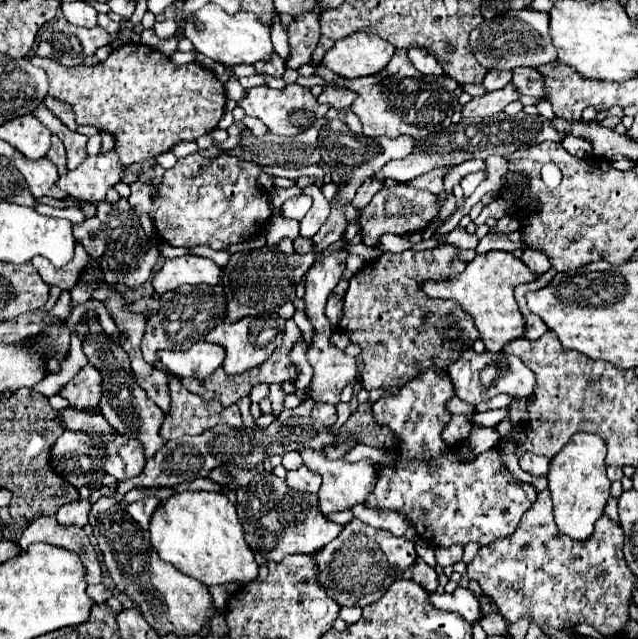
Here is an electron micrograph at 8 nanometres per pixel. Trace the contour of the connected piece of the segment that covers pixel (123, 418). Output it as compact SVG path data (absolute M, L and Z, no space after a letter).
M94 335L90 339L88 345L84 345L84 353L88 357L88 361L102 373L102 401L100 401L100 409L104 419L120 431L126 429L128 437L138 437L138 441L142 441L144 445L144 453L146 459L154 457L156 449L160 449L164 445L162 437L160 437L160 427L162 427L162 417L164 413L148 399L146 391L134 381L134 373L130 369L130 359L126 357L124 349L118 349L118 345L114 345L106 335Z

